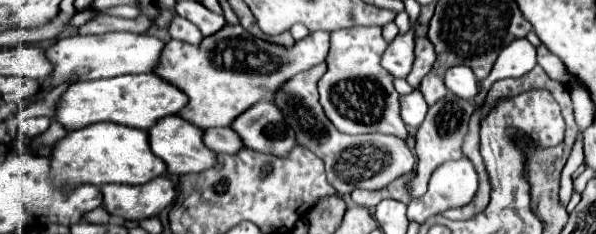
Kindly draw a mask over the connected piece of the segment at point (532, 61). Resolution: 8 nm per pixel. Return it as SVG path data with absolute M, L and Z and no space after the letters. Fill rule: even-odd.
M527 39L513 41L499 53L499 59L495 61L495 67L493 67L493 75L489 75L489 79L481 81L481 90L473 99L473 103L481 106L495 81L505 79L505 77L521 77L527 71L531 71L535 65L537 65L535 47Z

